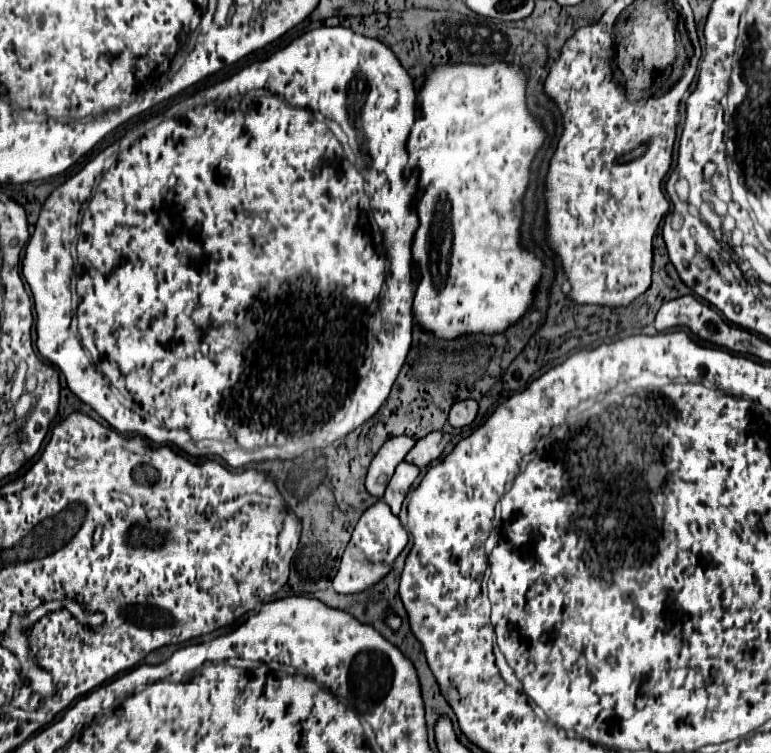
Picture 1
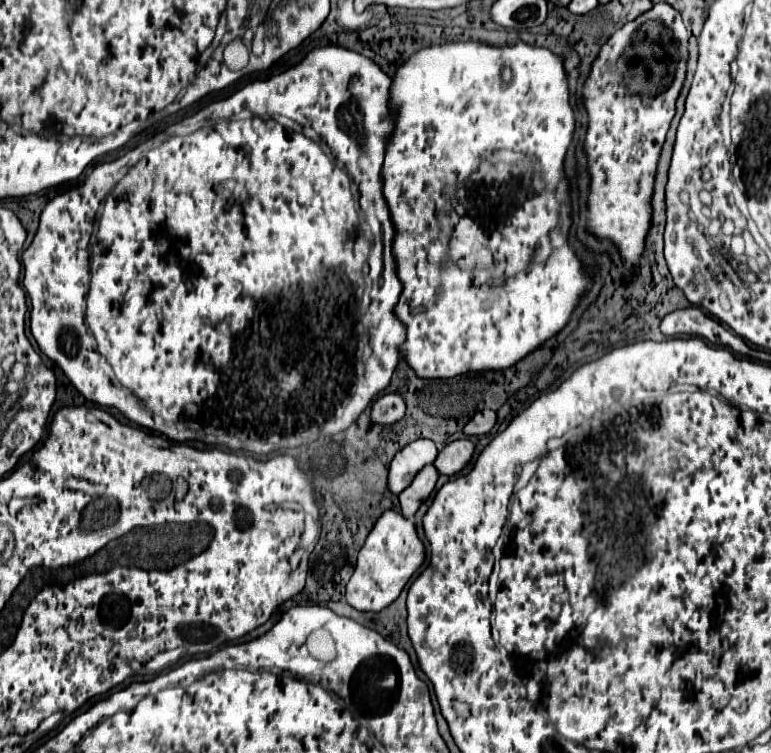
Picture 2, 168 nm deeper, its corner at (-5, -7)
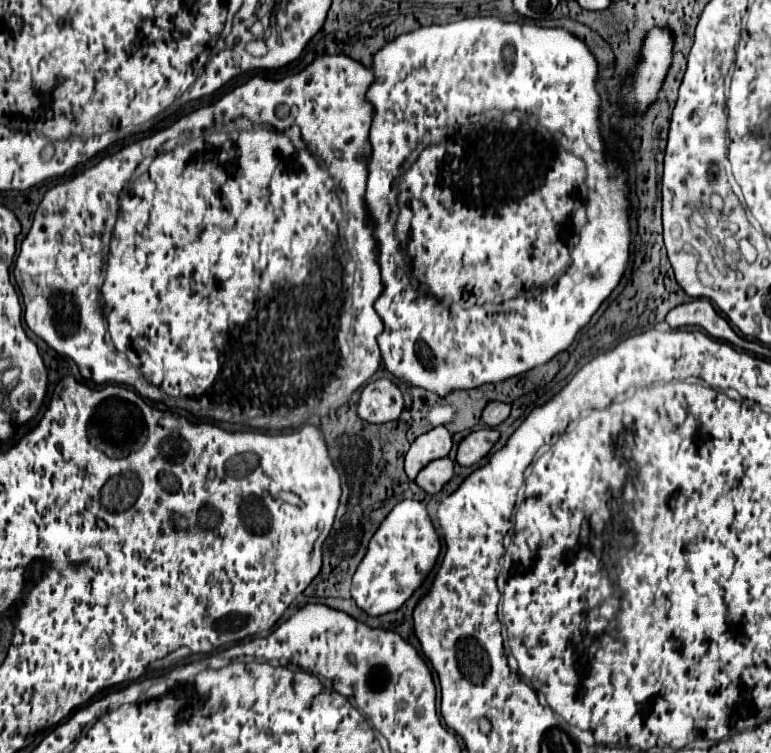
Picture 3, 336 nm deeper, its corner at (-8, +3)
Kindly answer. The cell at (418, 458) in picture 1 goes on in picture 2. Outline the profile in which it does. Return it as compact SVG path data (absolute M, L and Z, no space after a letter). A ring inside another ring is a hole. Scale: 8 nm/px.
M469 439L451 441L449 445L445 445L439 451L439 455L433 461L433 465L443 475L455 475L469 463L469 459L473 455L473 449L475 449L475 445Z

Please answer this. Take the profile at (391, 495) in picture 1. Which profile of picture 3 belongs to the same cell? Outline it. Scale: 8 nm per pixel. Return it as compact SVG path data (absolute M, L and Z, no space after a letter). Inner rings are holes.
M444 457L444 459L432 461L430 465L426 465L426 469L422 469L422 473L418 473L416 483L428 495L436 495L452 477L454 477L454 461Z

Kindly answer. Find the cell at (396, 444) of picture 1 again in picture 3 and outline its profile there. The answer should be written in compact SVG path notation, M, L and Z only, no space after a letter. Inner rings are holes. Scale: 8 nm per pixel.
M440 425L440 427L434 427L432 431L420 435L408 455L406 455L406 461L404 461L404 469L406 469L406 475L410 479L416 479L416 475L434 459L442 459L450 453L452 449L452 433Z

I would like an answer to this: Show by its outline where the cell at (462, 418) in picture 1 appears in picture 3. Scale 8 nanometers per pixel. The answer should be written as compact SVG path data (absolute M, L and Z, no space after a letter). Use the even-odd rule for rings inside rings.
M498 401L488 403L488 407L486 407L484 413L482 413L482 423L488 425L488 427L496 427L496 425L500 425L502 421L508 419L510 409L512 409L512 407L510 407L508 403L498 403Z

